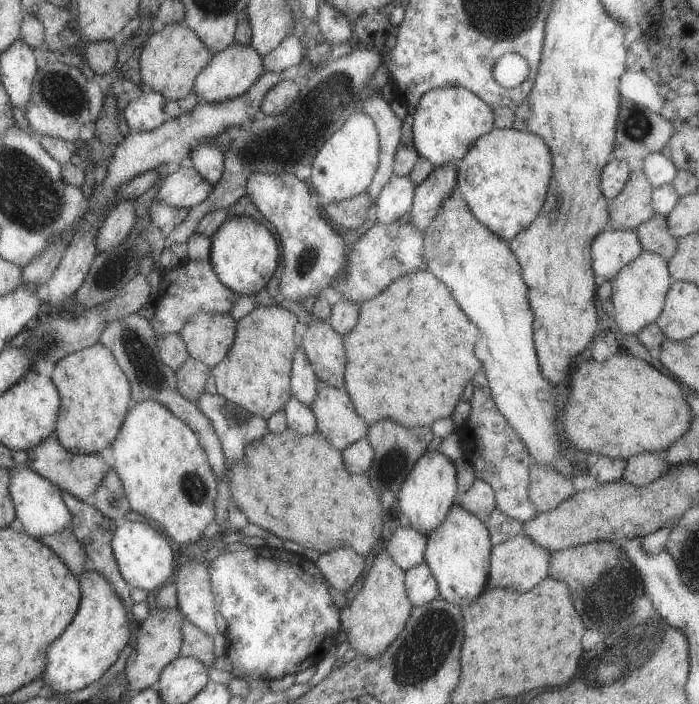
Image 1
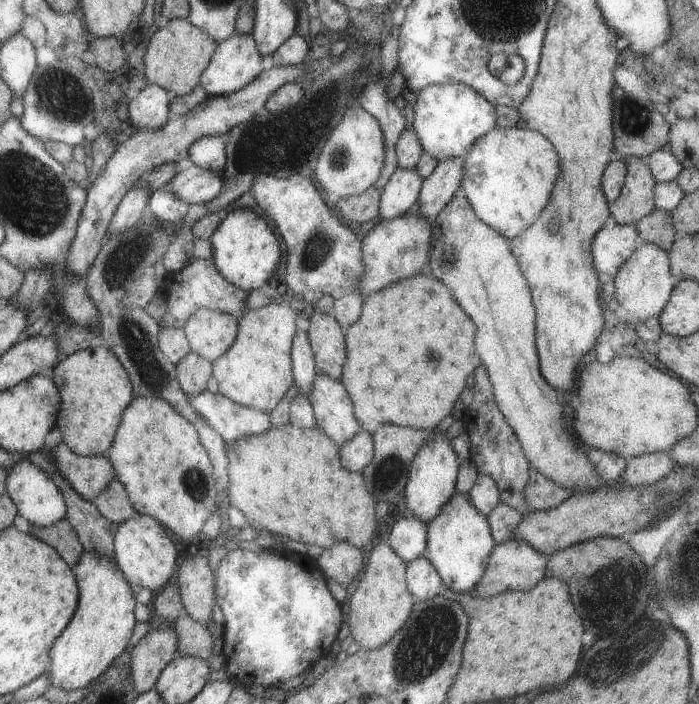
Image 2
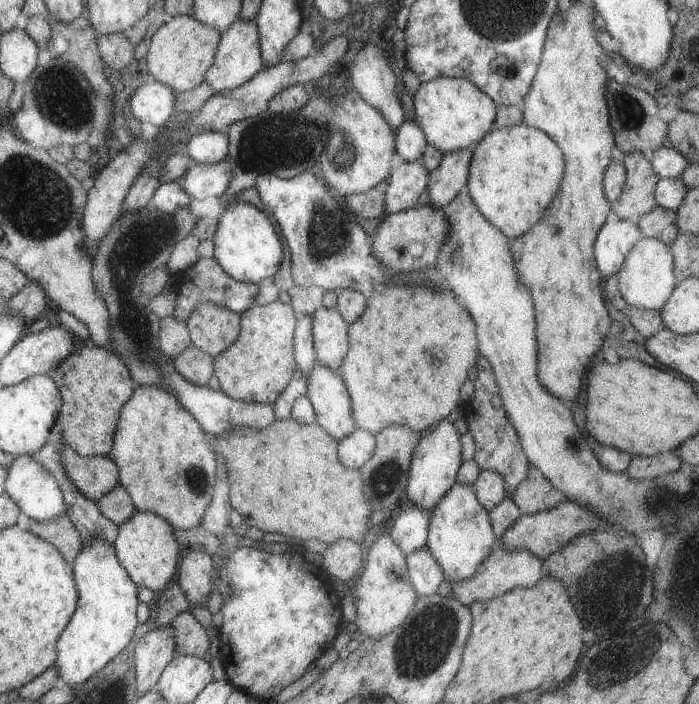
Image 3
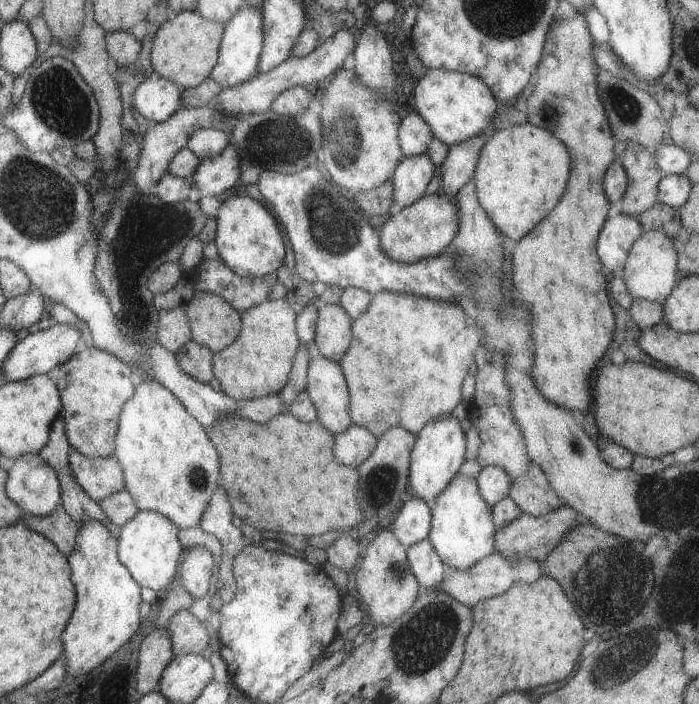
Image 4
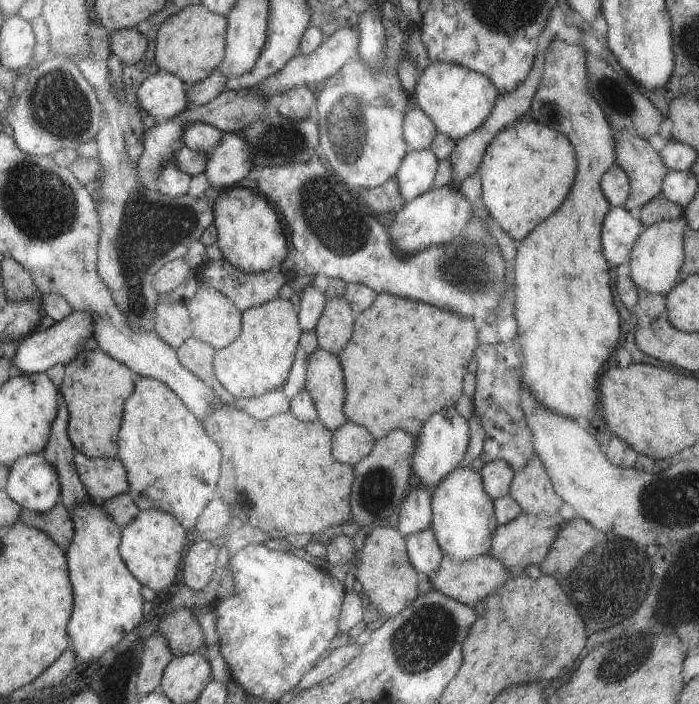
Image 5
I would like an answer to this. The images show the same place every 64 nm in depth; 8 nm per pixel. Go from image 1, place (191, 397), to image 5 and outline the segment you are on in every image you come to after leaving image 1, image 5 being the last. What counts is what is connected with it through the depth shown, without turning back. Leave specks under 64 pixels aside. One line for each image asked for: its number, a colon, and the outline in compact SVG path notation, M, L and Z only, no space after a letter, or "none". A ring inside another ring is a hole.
2: M191 352L175 366L177 384L187 398L203 394L209 376L213 376L213 364Z
3: M189 346L183 354L179 354L173 360L173 370L189 382L189 386L203 388L207 386L207 380L213 376L213 358L209 354L203 354L201 350Z
4: M189 340L179 352L175 352L175 360L183 374L187 374L189 378L195 378L201 384L209 384L209 380L215 378L213 352L209 352L209 348L201 344L195 344Z
5: M187 338L187 342L183 342L177 348L177 360L183 366L183 370L191 372L195 378L199 378L201 382L205 382L209 386L215 380L213 354L215 354L215 350L209 344L197 342L195 338Z

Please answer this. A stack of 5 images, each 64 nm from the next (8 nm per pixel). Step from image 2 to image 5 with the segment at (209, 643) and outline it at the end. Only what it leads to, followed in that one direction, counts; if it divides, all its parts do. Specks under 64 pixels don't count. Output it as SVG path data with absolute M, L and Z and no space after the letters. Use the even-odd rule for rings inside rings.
M187 608L169 610L161 618L157 632L165 636L173 658L195 654L201 646L205 646L199 618L193 614L193 610Z

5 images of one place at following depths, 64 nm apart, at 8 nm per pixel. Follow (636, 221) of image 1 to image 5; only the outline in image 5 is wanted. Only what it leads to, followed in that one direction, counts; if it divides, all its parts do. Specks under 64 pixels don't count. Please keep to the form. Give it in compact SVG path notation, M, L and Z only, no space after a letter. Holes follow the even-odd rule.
M621 132L615 144L615 162L629 178L629 196L621 204L623 210L643 208L661 194L661 182L669 170L665 170L659 154L647 140Z

